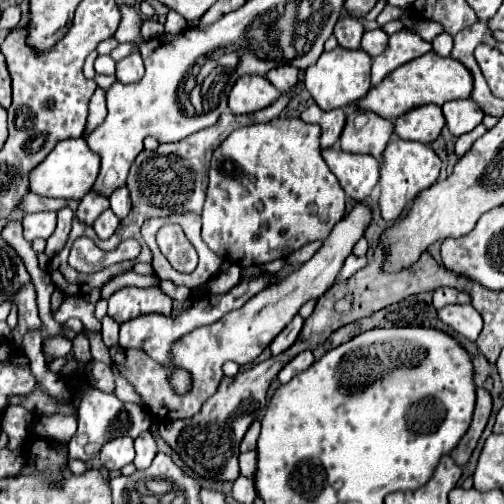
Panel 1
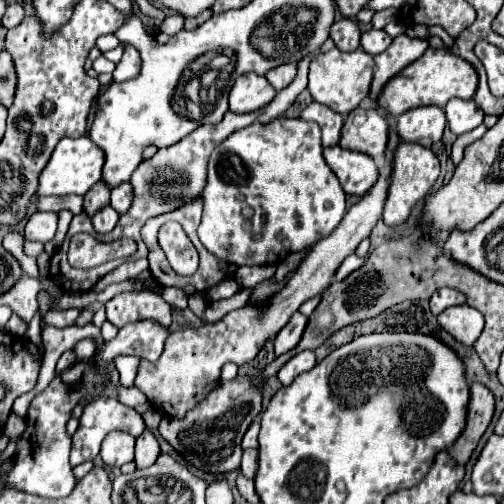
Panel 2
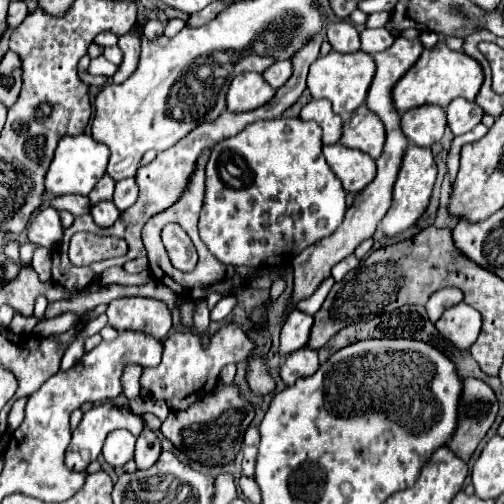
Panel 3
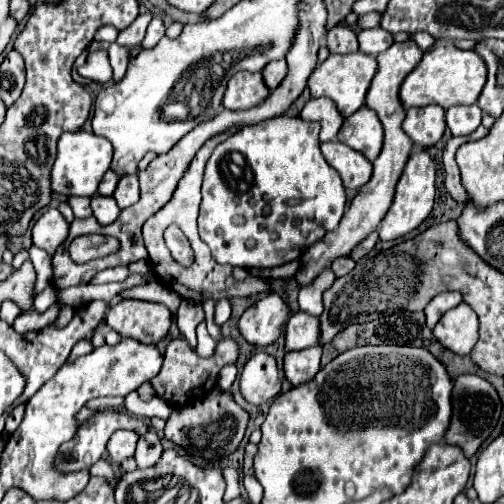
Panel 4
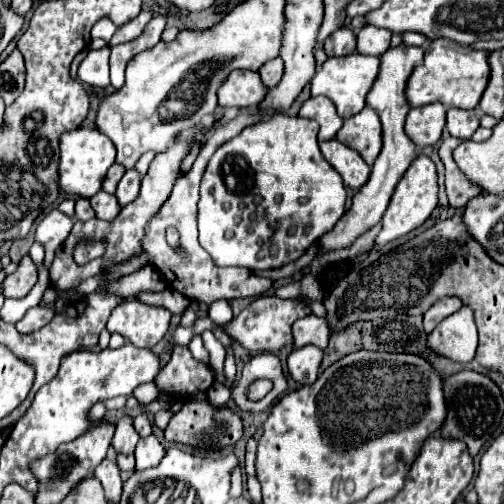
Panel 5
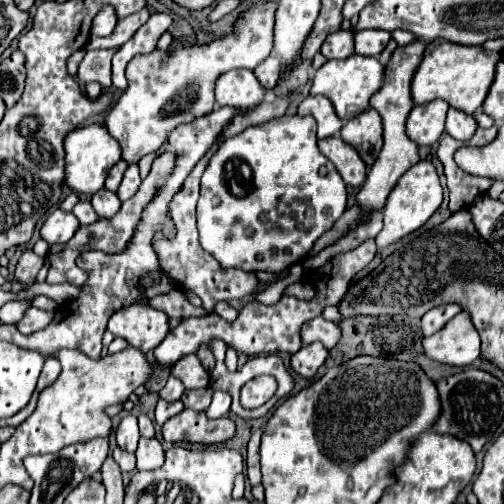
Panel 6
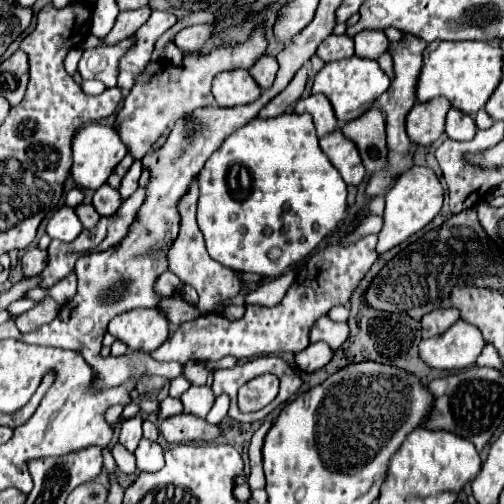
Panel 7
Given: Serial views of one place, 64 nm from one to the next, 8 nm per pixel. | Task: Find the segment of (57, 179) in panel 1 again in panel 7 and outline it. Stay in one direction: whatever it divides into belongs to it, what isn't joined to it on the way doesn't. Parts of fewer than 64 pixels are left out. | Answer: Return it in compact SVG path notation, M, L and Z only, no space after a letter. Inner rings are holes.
M90 124L86 128L82 128L74 140L72 140L72 152L74 152L74 164L72 164L72 176L76 180L78 186L82 188L100 188L108 176L112 174L112 170L118 166L118 162L126 156L128 148L126 144L120 140L118 132L112 126L104 126L104 124Z

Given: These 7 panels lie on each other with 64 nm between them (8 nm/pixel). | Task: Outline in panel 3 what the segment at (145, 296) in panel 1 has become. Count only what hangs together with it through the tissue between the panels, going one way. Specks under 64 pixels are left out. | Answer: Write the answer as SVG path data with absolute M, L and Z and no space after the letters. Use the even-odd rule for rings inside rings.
M118 298L110 302L108 324L118 332L148 332L156 340L164 340L172 328L172 316L164 302L152 298Z

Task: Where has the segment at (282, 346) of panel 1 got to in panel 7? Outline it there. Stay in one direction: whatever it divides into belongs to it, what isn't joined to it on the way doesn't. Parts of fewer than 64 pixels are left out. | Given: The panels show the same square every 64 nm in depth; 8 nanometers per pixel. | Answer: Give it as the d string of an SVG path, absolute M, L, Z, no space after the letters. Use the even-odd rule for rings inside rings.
M322 316L312 326L310 342L320 342L322 340L322 342L330 344L332 350L338 350L348 336L350 336L350 328L348 328L346 322L334 322L328 316Z

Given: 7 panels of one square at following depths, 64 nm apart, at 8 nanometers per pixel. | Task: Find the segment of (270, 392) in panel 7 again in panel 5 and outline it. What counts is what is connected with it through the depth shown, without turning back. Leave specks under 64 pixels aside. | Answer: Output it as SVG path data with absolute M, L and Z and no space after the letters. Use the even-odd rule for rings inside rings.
M256 380L256 382L252 382L248 386L246 396L248 396L248 400L262 400L270 390L272 390L272 382L270 380Z

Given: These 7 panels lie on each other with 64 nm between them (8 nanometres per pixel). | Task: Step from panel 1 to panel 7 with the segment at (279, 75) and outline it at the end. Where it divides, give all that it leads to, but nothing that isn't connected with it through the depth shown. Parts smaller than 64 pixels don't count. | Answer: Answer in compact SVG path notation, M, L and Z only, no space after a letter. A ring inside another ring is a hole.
M262 56L262 58L258 58L258 60L254 62L254 66L250 68L252 78L258 82L258 86L260 86L262 90L266 90L266 88L272 86L272 82L274 82L274 78L276 78L276 72L278 72L278 62L276 62L276 58L272 58L272 56Z

